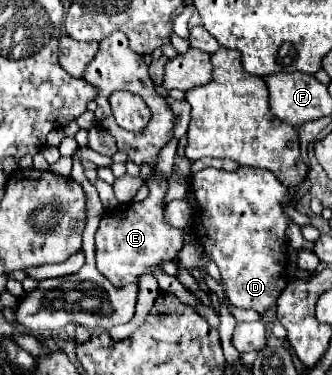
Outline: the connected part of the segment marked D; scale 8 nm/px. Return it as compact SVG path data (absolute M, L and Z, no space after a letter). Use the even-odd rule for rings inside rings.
M241 166L235 172L223 170L203 170L191 176L185 202L193 210L193 224L197 224L197 238L203 244L205 254L219 266L221 284L229 302L237 308L253 308L259 314L275 308L281 290L287 286L285 262L287 262L287 242L285 230L289 218L283 214L281 204L287 202L287 188L269 170L257 170Z

